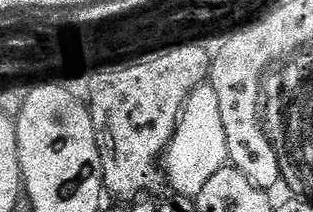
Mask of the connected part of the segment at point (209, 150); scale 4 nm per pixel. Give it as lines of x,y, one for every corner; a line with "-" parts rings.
203,83
195,88
193,94
187,100
183,108
183,114
179,118
179,125
175,127
175,133
165,153
165,180
170,191
174,194
196,196
201,194
202,188
209,183
209,178
217,174
217,170
228,167
229,142
225,142
225,125
221,122
221,105
217,102
217,90
213,90
210,83

